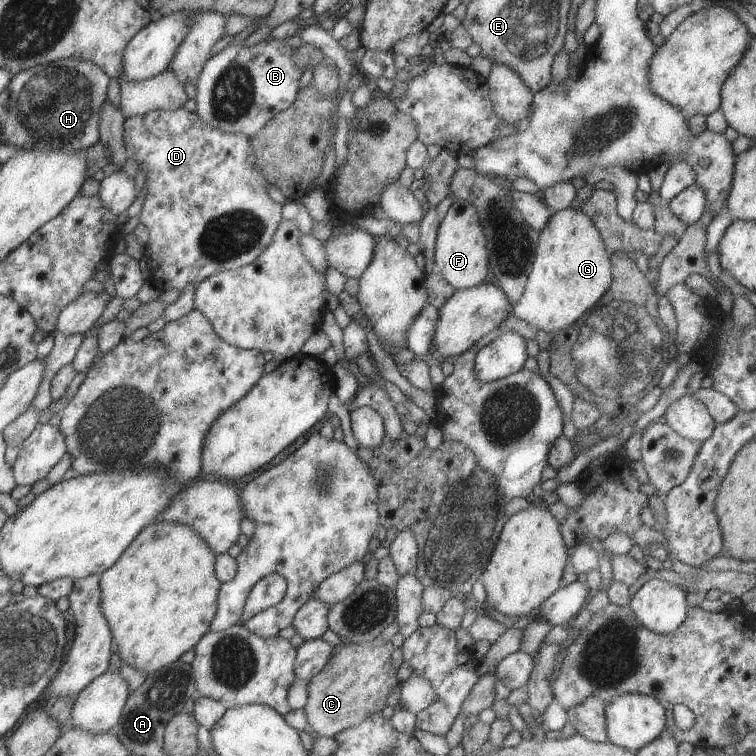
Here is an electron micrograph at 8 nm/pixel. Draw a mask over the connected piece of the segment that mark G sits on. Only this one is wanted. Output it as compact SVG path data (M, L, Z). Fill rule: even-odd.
M574 209L555 212L538 232L538 244L521 299L512 305L512 316L550 336L569 328L611 285L611 264L593 222Z

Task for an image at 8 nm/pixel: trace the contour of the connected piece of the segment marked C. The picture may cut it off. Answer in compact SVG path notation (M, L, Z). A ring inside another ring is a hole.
M380 637L359 644L334 643L333 654L327 664L306 682L307 702L303 710L307 724L319 737L332 738L351 726L361 724L365 718L385 707L392 684L399 685L394 679L398 669L391 662L392 650L391 642Z

